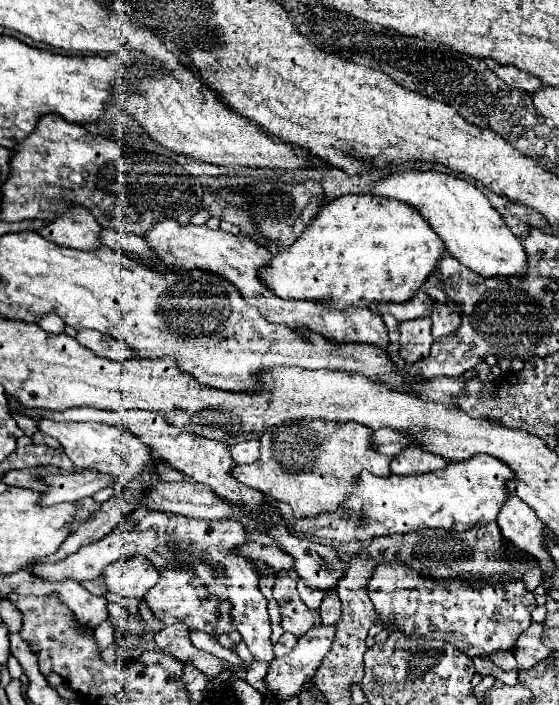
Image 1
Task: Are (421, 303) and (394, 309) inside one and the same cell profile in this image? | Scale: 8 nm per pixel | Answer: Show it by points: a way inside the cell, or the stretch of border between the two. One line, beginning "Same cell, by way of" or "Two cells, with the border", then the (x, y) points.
Same cell, by way of (408, 312)

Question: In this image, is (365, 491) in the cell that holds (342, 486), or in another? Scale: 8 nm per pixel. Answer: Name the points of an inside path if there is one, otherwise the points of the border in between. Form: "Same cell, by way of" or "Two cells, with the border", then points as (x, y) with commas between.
Two cells, with the border (316, 516), (324, 512), (336, 511), (339, 505), (352, 493), (358, 481), (358, 476), (364, 470), (381, 477), (391, 476), (391, 474)

